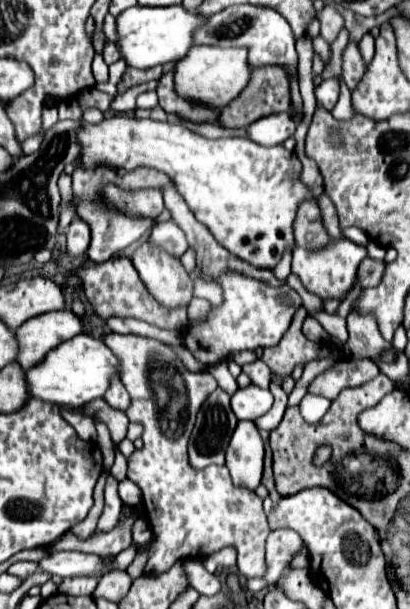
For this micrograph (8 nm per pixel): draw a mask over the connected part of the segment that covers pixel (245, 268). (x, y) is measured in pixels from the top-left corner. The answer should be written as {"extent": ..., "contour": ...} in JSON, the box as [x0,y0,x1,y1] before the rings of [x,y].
{"extent":[164,186,282,286],"contour":[[[170,186],[170,188],[164,190],[164,206],[170,210],[172,220],[176,220],[176,224],[184,230],[184,234],[186,234],[186,238],[188,238],[188,246],[194,250],[196,266],[198,266],[208,278],[216,280],[216,278],[220,278],[220,274],[222,274],[224,270],[240,270],[240,274],[248,274],[250,278],[260,278],[260,282],[264,282],[266,286],[280,286],[280,284],[282,284],[282,282],[278,282],[278,280],[274,278],[274,274],[272,274],[270,270],[262,270],[262,268],[256,268],[256,266],[252,266],[252,264],[246,264],[244,260],[240,260],[240,258],[236,258],[234,254],[230,254],[224,246],[220,246],[220,244],[216,242],[216,238],[210,234],[210,230],[194,218],[194,214],[190,212],[188,204],[184,202],[184,198],[180,198],[180,194],[176,192],[174,186]]]}

